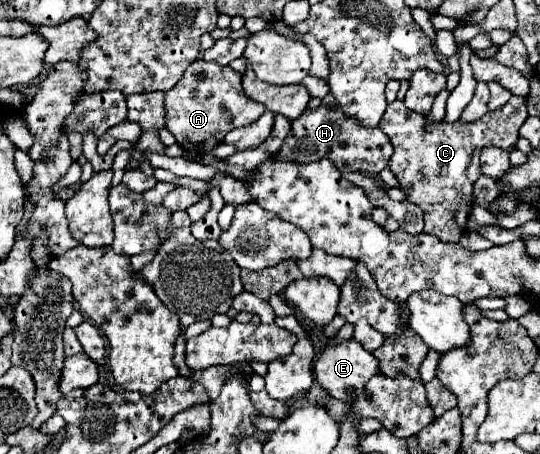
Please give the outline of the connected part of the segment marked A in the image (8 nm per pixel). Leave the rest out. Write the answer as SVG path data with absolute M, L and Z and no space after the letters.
M196 60L188 66L178 84L166 92L166 118L168 130L176 136L178 144L194 154L208 154L224 136L240 126L246 126L266 110L262 104L250 100L240 84L240 74L230 66L206 64Z

